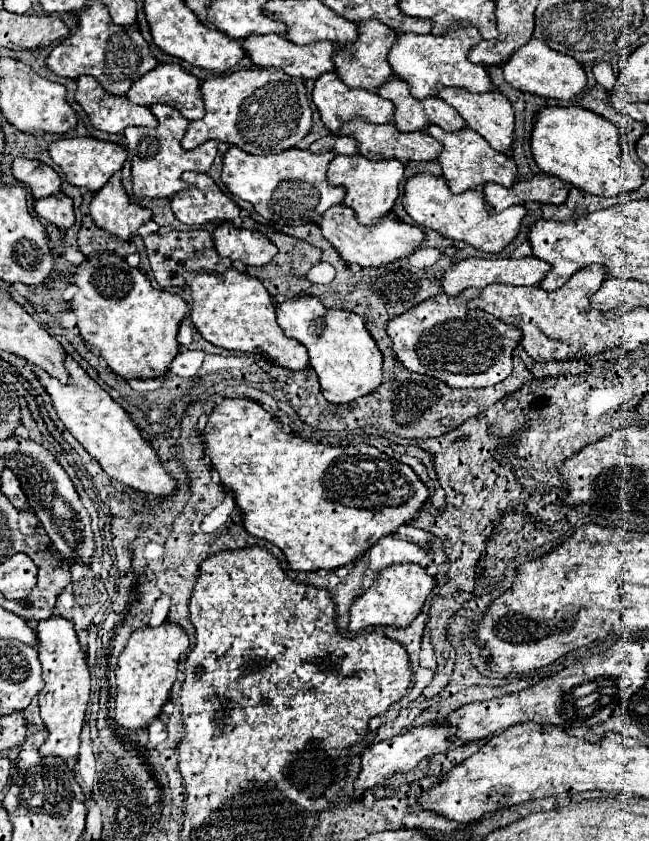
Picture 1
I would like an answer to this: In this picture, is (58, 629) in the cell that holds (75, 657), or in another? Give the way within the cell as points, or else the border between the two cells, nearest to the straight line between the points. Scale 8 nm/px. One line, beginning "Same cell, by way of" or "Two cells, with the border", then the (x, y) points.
Same cell, by way of (66, 643)

